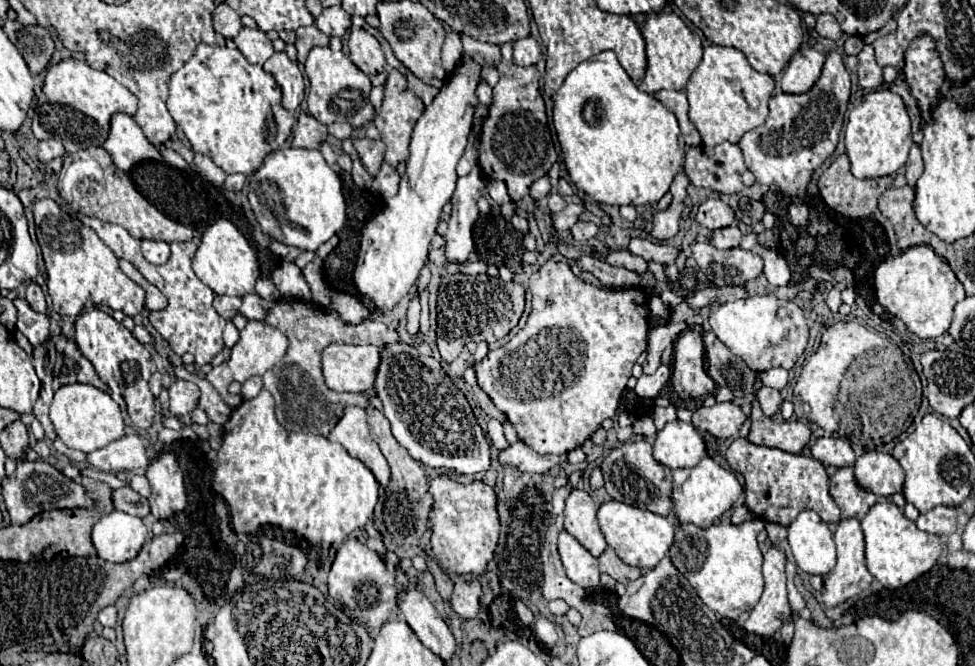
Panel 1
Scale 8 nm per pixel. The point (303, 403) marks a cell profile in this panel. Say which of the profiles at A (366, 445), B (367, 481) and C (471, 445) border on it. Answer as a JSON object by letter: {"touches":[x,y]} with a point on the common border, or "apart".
{"A":{"touches":[336,422]},"B":{"touches":[282,425]},"C":{"touches":[390,342]}}

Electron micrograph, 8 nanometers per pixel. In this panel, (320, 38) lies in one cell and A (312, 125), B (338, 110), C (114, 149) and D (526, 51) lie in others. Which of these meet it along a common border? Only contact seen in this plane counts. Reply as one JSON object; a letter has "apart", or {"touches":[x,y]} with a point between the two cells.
{"A":"apart","B":{"touches":[310,50]},"C":"apart","D":"apart"}

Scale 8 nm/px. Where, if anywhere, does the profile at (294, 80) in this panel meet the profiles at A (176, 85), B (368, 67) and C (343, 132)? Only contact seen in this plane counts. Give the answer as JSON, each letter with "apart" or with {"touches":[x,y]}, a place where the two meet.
{"A":{"touches":[280,90]},"B":"apart","C":"apart"}

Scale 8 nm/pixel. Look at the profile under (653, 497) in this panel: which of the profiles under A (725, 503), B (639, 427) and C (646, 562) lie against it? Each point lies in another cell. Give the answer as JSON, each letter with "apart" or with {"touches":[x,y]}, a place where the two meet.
{"A":{"touches":[671,493]},"B":{"touches":[644,438]},"C":{"touches":[641,508]}}

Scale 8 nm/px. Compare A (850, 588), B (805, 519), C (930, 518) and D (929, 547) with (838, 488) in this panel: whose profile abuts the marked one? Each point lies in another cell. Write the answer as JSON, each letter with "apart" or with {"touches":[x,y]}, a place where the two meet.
{"A":{"touches":[850,517]},"B":"apart","C":"apart","D":{"touches":[870,508]}}

